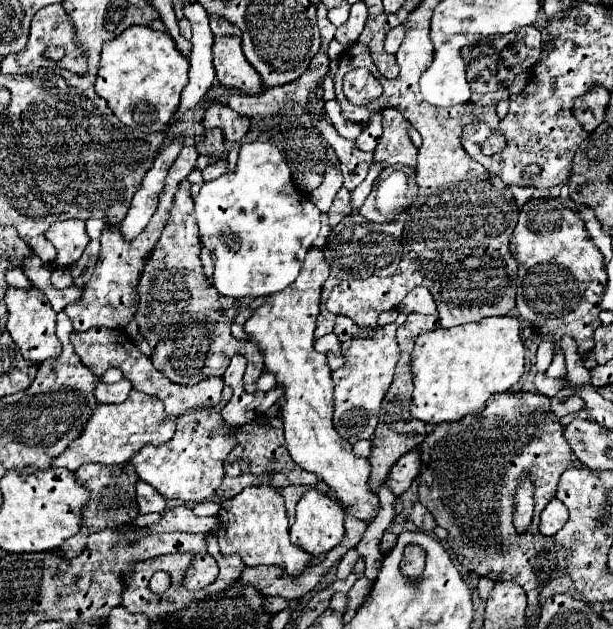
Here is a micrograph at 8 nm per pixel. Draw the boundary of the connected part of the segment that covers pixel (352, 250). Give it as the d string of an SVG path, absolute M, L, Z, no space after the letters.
M352 213L350 217L344 217L328 235L328 241L324 245L324 257L330 265L330 277L324 283L322 299L320 299L320 313L318 313L318 327L316 337L322 337L332 331L334 327L334 315L328 313L326 299L332 293L332 289L350 277L368 277L368 275L380 275L388 277L396 271L400 259L402 259L402 229L404 229L404 215L398 215L390 223L372 223L366 221L360 213Z

